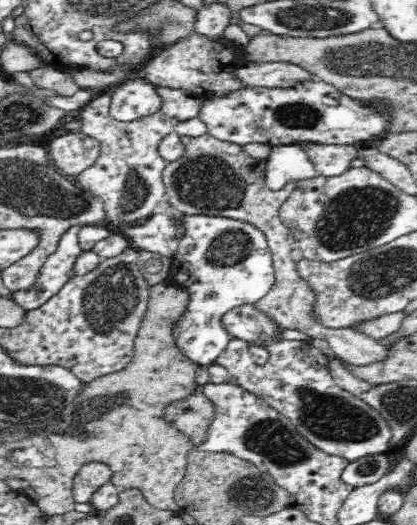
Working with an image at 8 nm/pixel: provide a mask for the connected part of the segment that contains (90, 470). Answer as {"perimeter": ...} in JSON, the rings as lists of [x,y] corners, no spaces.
{"perimeter":[[[102,462],[83,465],[73,479],[73,499],[75,503],[91,503],[93,494],[106,483],[112,483],[112,470]]]}

